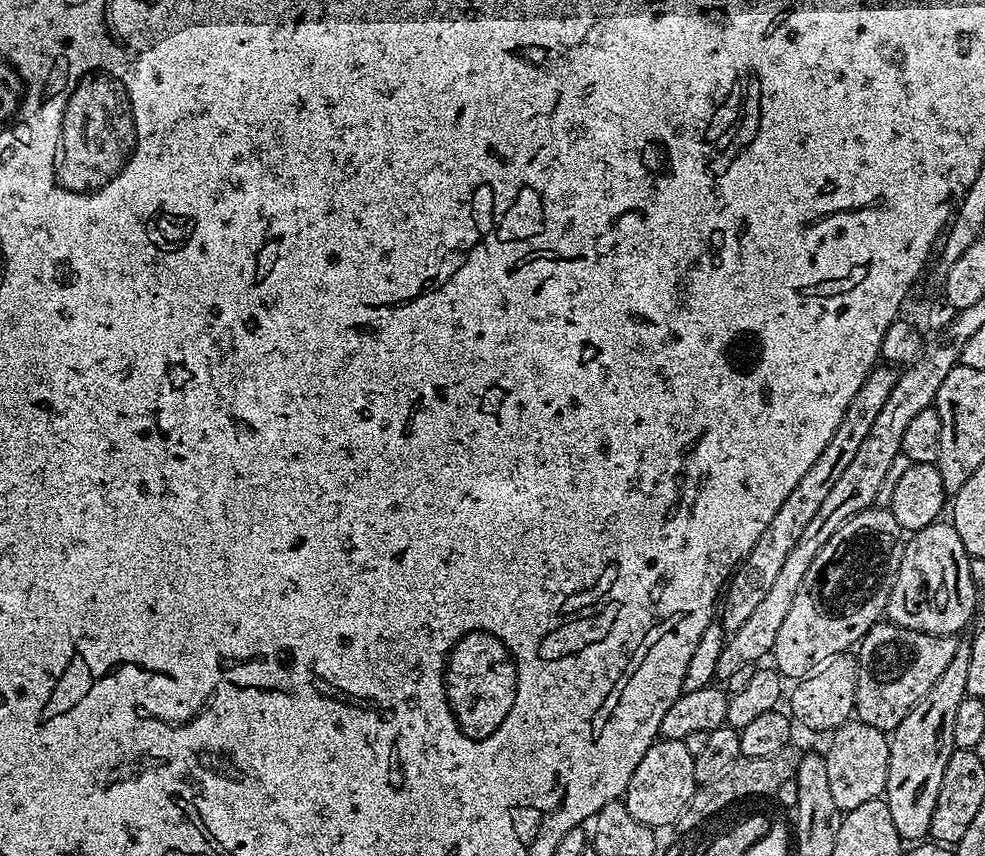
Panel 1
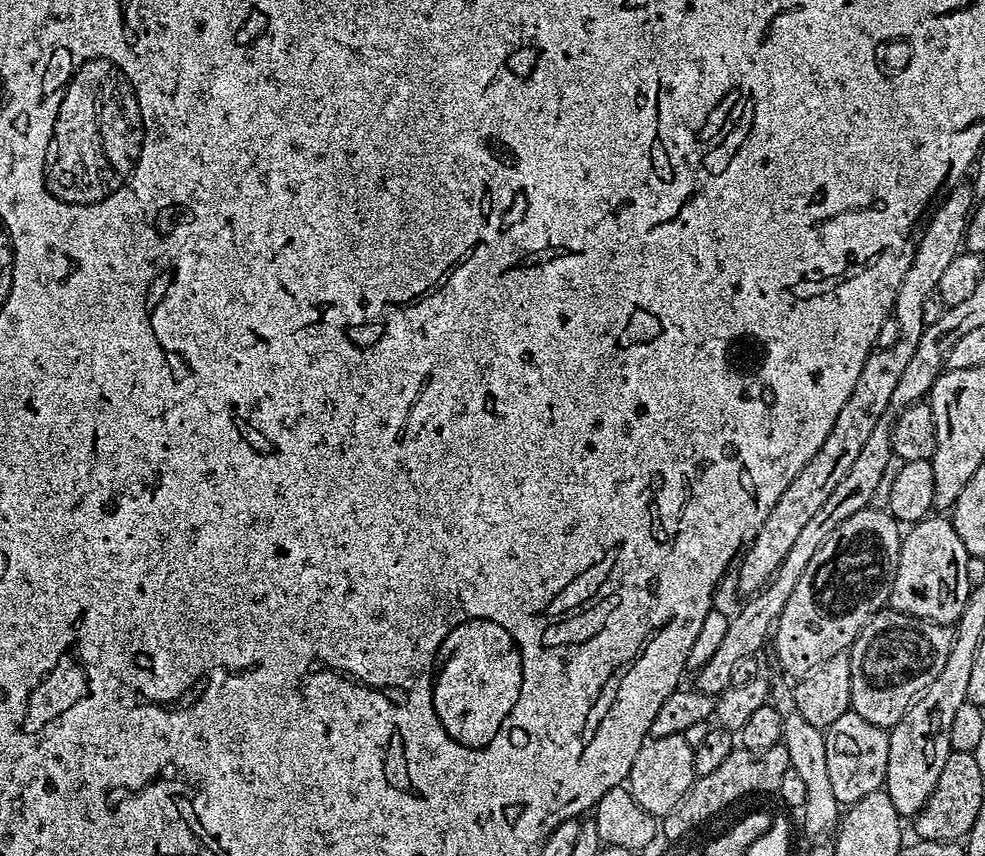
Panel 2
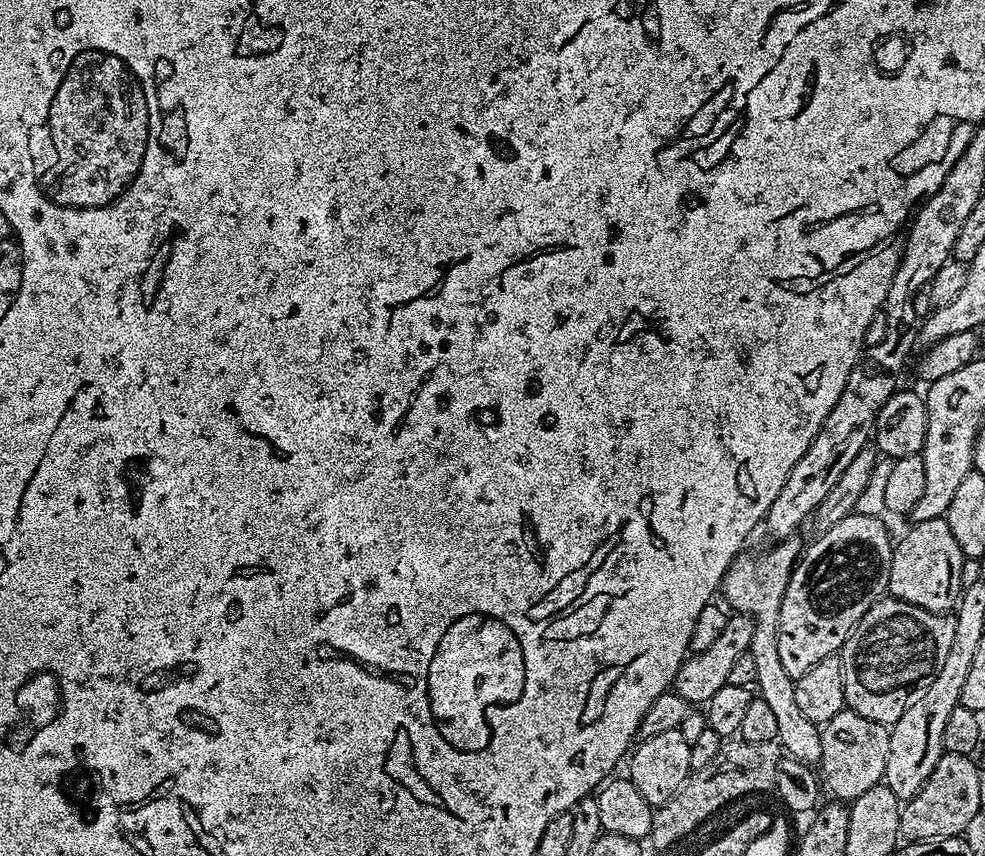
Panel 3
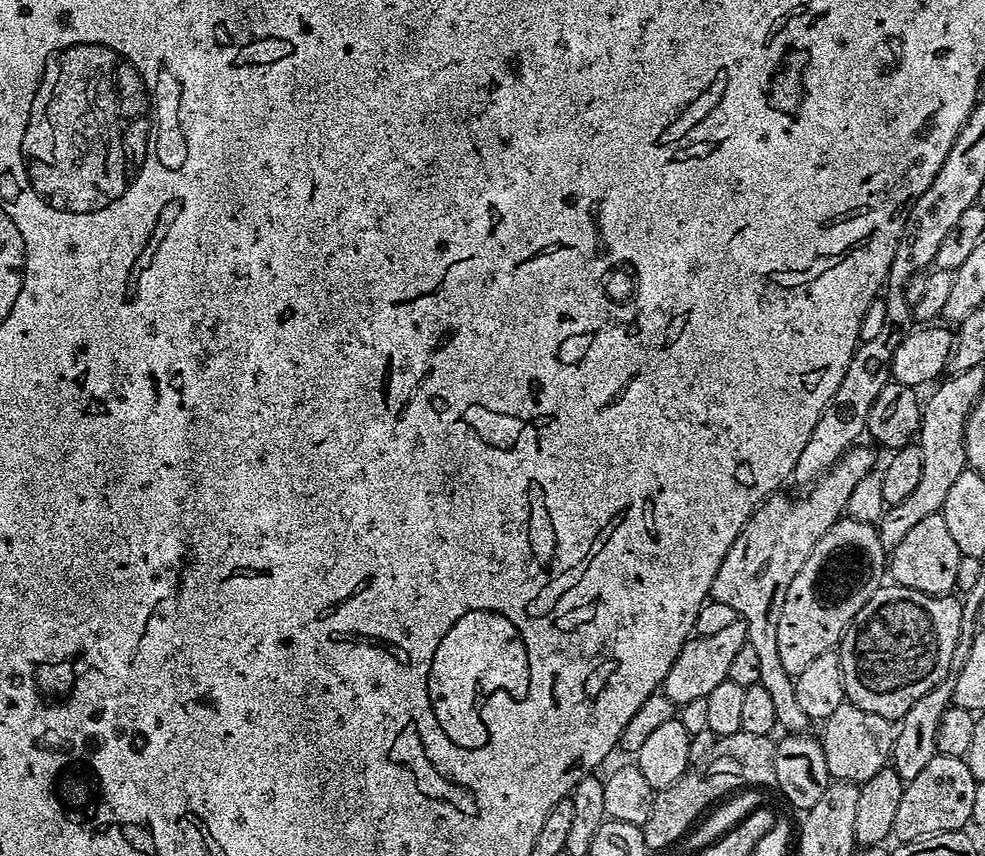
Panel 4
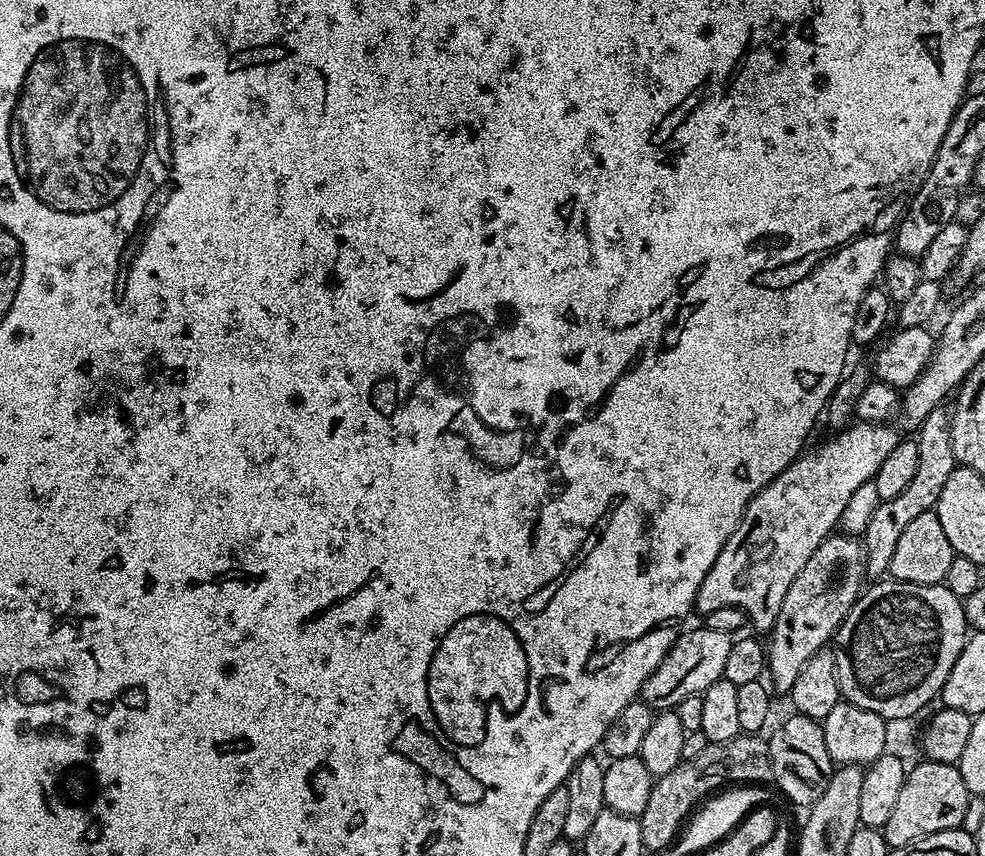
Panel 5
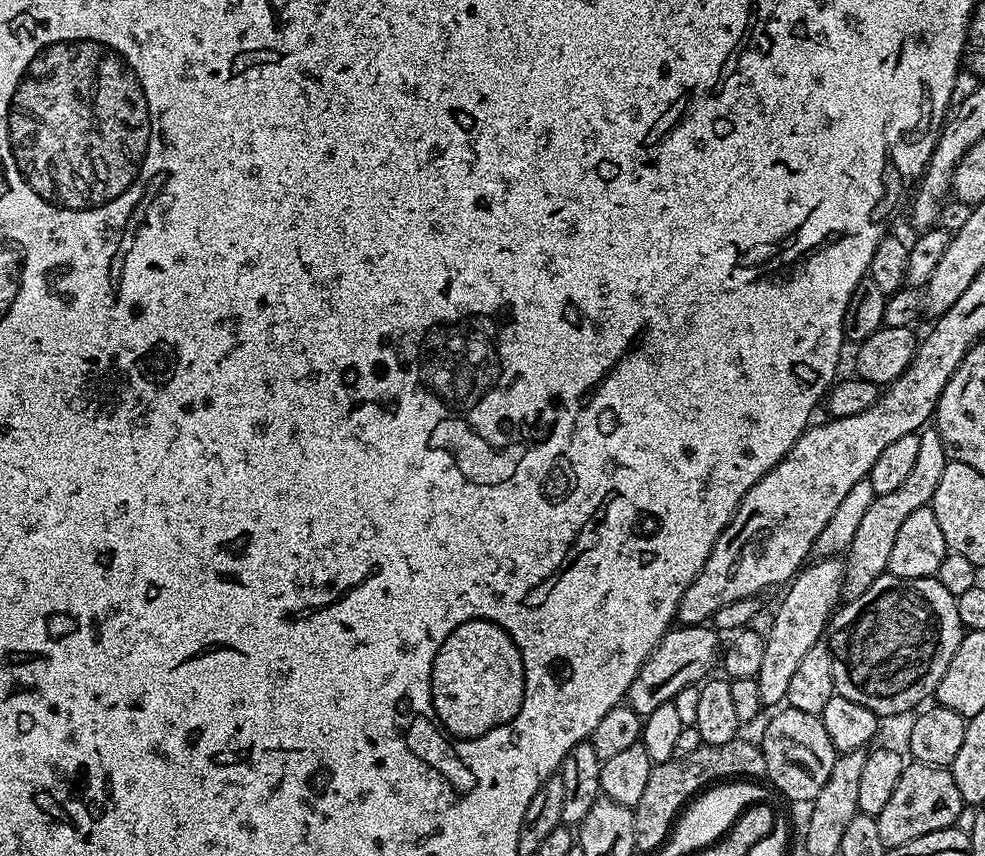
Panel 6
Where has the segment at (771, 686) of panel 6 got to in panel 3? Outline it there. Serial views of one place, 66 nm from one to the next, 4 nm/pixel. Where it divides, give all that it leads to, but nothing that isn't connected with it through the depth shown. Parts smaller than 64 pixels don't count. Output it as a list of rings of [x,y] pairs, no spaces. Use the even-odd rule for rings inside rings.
[[[853,514],[834,522],[834,526],[815,537],[817,540],[809,548],[807,545],[803,549],[792,569],[778,614],[778,654],[782,657],[786,674],[794,678],[801,676],[810,670],[810,666],[822,662],[822,658],[837,655],[862,614],[866,614],[866,610],[887,593],[894,544],[891,539],[888,541],[888,528],[884,522],[879,516]]]

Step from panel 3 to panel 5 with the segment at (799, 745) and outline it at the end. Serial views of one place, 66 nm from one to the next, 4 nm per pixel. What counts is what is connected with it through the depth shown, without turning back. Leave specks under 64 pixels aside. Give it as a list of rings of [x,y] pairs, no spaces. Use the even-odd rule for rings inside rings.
[[[853,422],[817,448],[801,452],[793,464],[779,472],[746,506],[734,534],[722,546],[698,590],[695,611],[707,614],[710,610],[740,608],[757,633],[771,633],[778,610],[782,610],[782,598],[786,598],[790,582],[798,578],[798,570],[810,562],[810,554],[822,541],[833,535],[854,490],[862,482],[875,480],[878,466],[900,444],[902,433],[892,426],[888,422]]]

